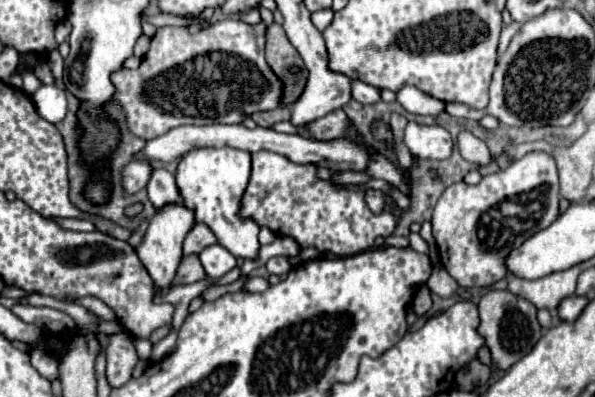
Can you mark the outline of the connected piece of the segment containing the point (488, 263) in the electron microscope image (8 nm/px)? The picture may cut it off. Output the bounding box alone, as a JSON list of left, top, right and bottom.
[432,152,560,288]

